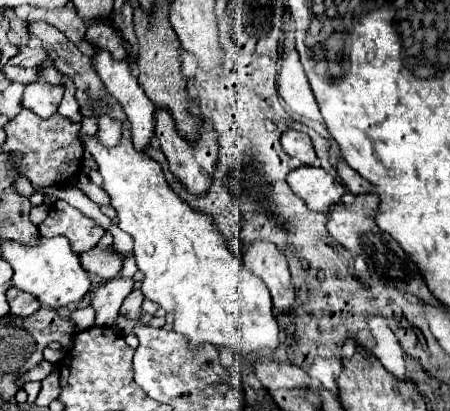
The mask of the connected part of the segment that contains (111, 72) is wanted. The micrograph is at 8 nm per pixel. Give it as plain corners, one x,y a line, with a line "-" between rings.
96,48
94,50
94,68
100,74
102,82
106,84
106,90
122,104
122,108
128,116
128,126
130,126
136,150
146,150
146,146
150,144
152,132
154,132
154,110
156,110
156,106
144,94
142,86
138,84
138,78
132,74
132,68
130,68
128,60
114,60
112,54
108,54
108,50

